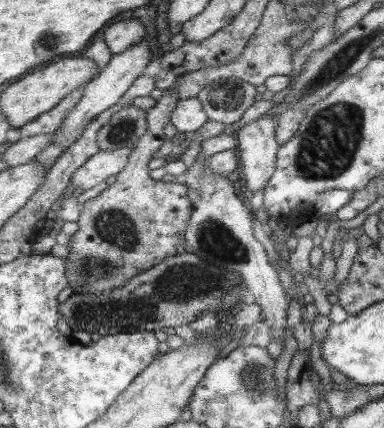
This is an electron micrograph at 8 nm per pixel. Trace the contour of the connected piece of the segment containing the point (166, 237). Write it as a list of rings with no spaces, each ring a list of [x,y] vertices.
[[[165,90],[155,107],[147,111],[147,133],[140,137],[131,151],[127,167],[117,175],[117,181],[100,195],[86,200],[78,218],[78,230],[70,238],[67,264],[68,285],[78,293],[102,294],[120,289],[128,280],[178,254],[179,243],[184,241],[194,211],[187,195],[187,186],[180,183],[154,181],[149,177],[148,162],[167,141],[164,127],[170,123],[171,114],[179,103],[174,90]]]

